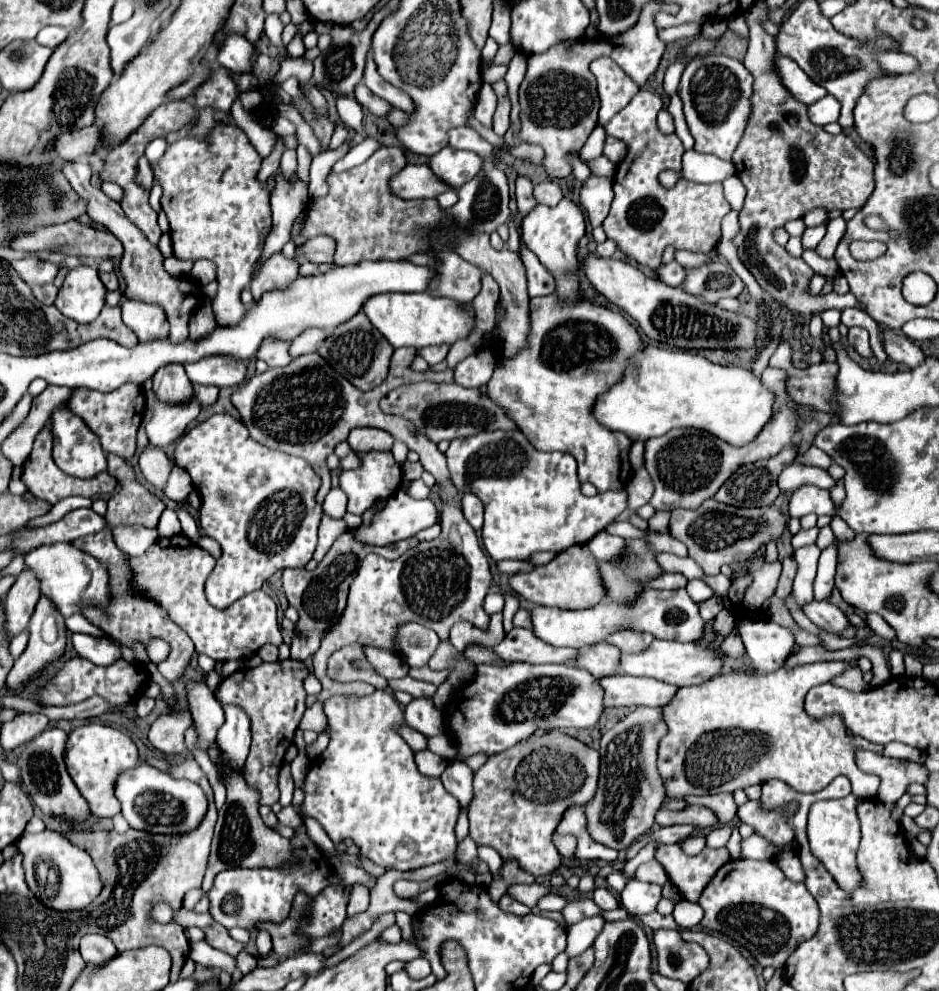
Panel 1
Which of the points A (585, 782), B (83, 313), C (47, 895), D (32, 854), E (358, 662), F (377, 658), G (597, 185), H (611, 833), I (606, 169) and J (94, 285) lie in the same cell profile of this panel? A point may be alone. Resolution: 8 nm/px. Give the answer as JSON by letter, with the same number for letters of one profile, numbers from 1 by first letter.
{"A":1,"B":2,"C":3,"D":3,"E":4,"F":5,"G":6,"H":7,"I":8,"J":2}

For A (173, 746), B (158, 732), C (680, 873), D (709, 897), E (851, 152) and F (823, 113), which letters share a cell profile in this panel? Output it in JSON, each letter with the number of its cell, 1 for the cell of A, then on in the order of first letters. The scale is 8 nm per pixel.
{"A":1,"B":1,"C":2,"D":3,"E":4,"F":5}

